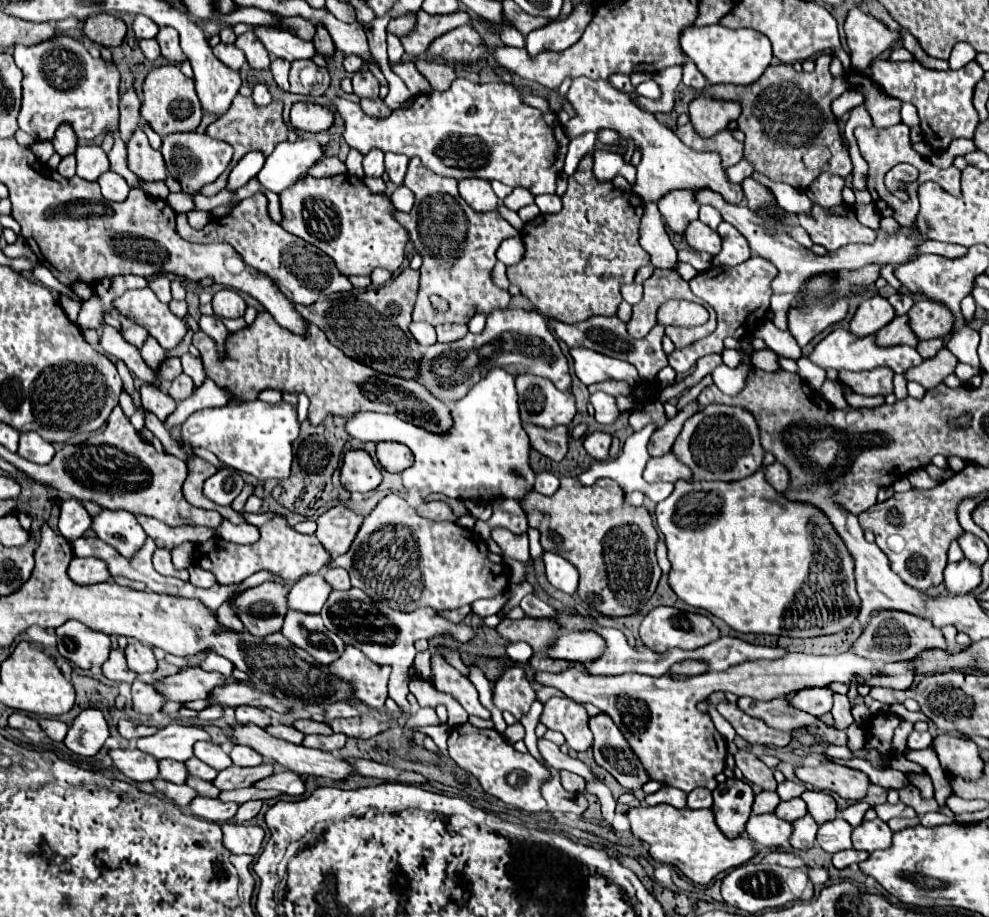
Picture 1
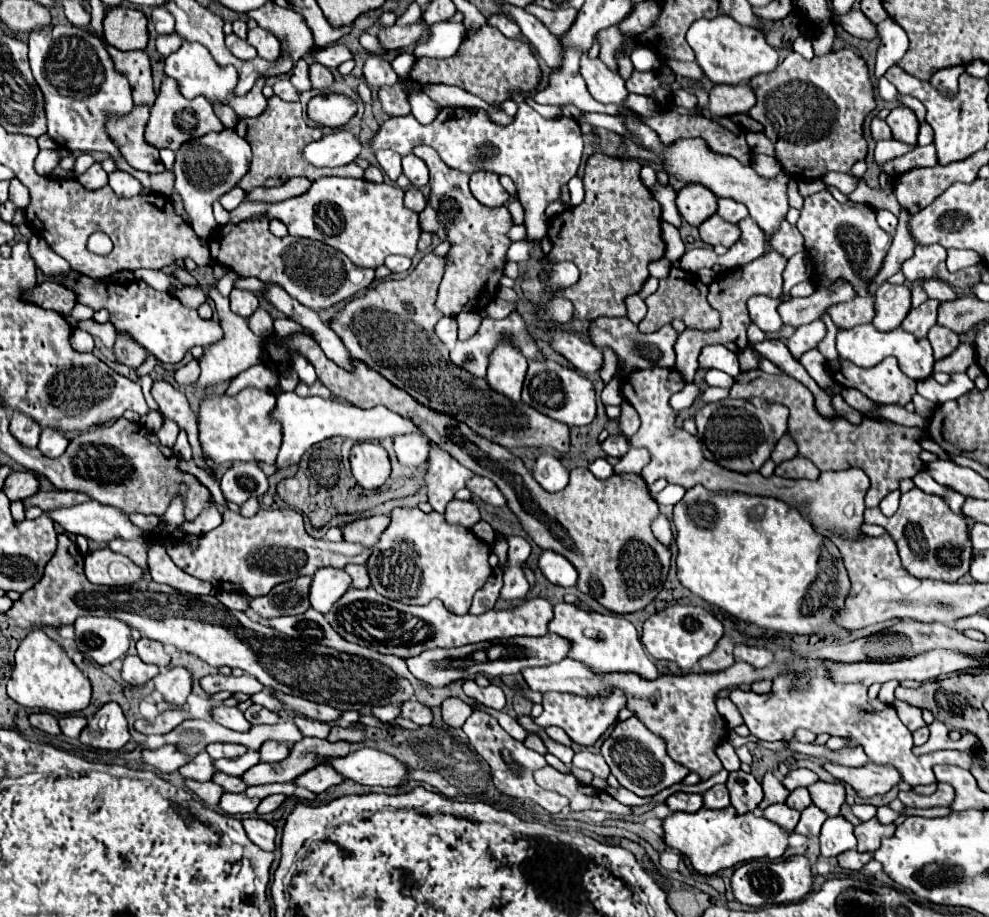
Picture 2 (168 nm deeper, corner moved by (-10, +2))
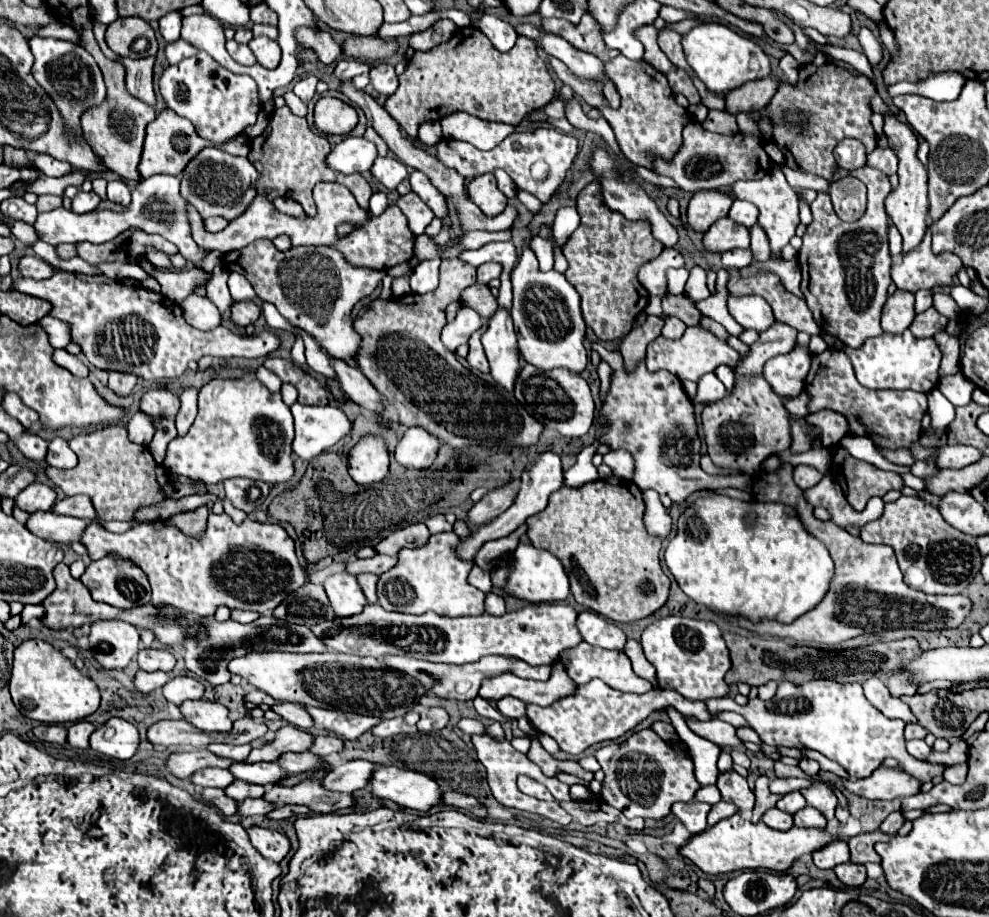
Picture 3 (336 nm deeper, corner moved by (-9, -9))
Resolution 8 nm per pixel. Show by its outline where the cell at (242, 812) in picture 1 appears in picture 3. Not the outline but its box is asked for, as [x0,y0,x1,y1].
[266,805,310,819]

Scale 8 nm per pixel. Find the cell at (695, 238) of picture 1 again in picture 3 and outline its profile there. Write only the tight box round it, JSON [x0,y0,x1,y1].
[704,217,750,253]

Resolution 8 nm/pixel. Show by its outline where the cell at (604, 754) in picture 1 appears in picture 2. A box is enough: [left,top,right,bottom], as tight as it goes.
[601,716,689,798]

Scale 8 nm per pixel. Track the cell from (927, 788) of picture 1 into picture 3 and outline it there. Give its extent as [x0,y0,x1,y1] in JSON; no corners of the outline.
[706,679,948,783]

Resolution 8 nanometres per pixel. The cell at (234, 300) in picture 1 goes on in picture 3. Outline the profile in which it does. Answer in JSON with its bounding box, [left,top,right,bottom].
[232,301,260,327]

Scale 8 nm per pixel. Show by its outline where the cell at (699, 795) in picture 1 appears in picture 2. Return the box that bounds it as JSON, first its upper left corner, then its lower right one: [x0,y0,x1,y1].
[703,784,729,810]

